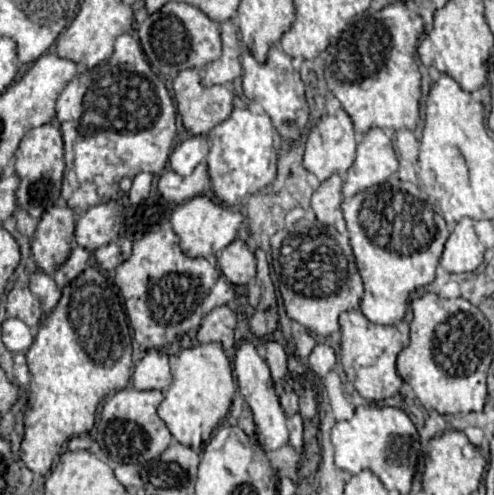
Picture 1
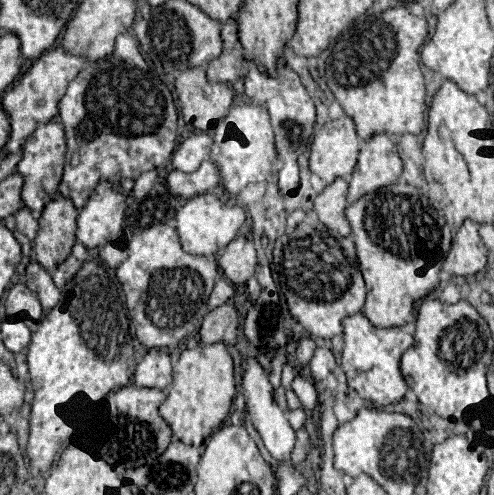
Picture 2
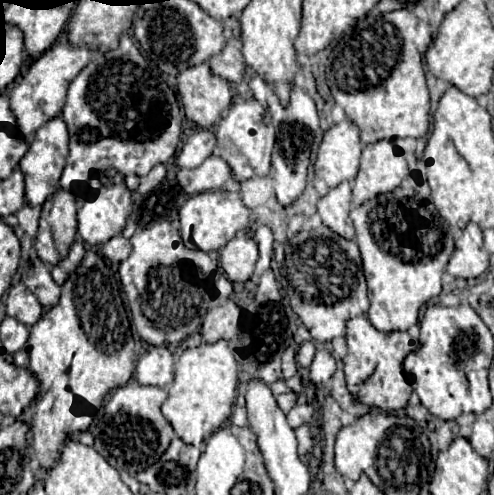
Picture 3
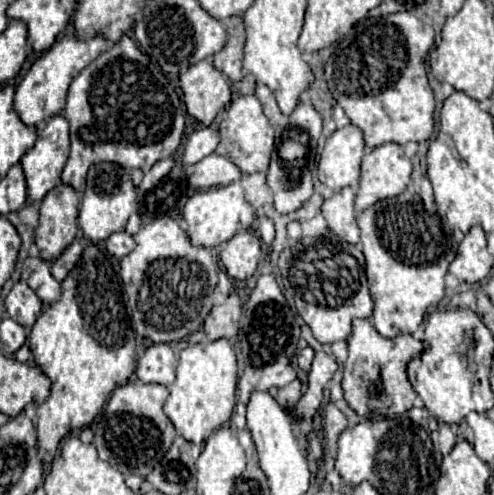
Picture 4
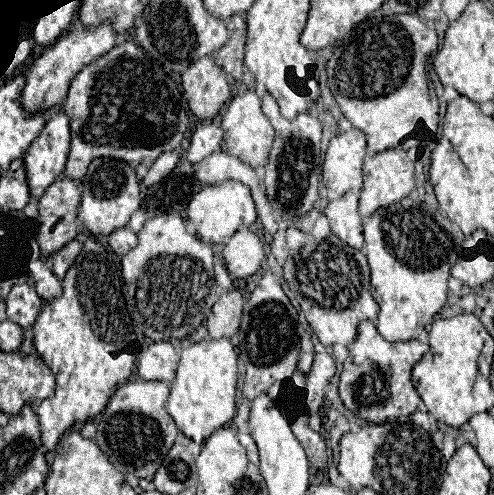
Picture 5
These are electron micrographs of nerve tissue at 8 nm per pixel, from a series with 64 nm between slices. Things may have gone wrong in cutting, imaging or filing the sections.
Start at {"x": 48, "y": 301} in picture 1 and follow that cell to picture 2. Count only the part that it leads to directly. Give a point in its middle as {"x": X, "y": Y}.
{"x": 39, "y": 280}

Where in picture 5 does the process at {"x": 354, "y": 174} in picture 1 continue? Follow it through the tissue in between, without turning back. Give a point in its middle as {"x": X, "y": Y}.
{"x": 388, "y": 176}

